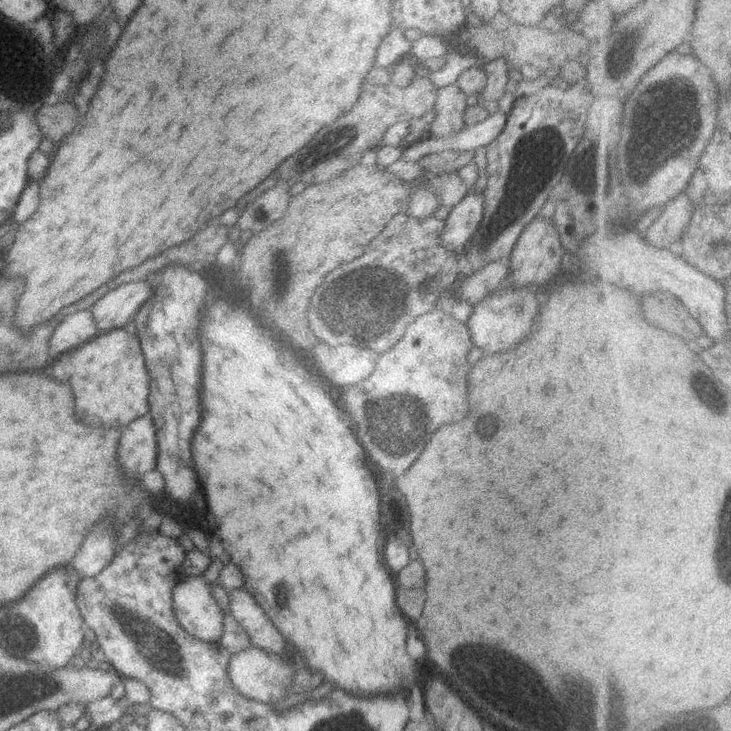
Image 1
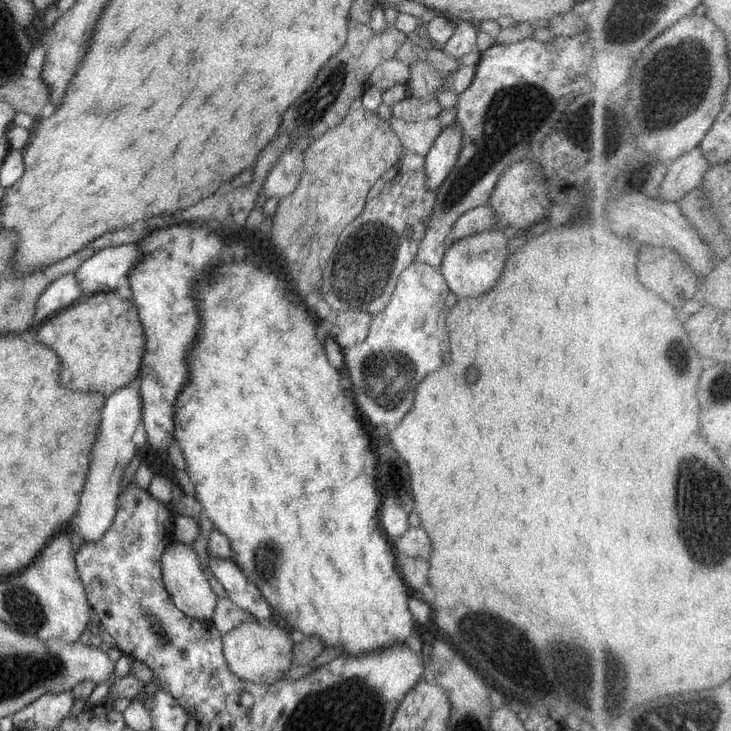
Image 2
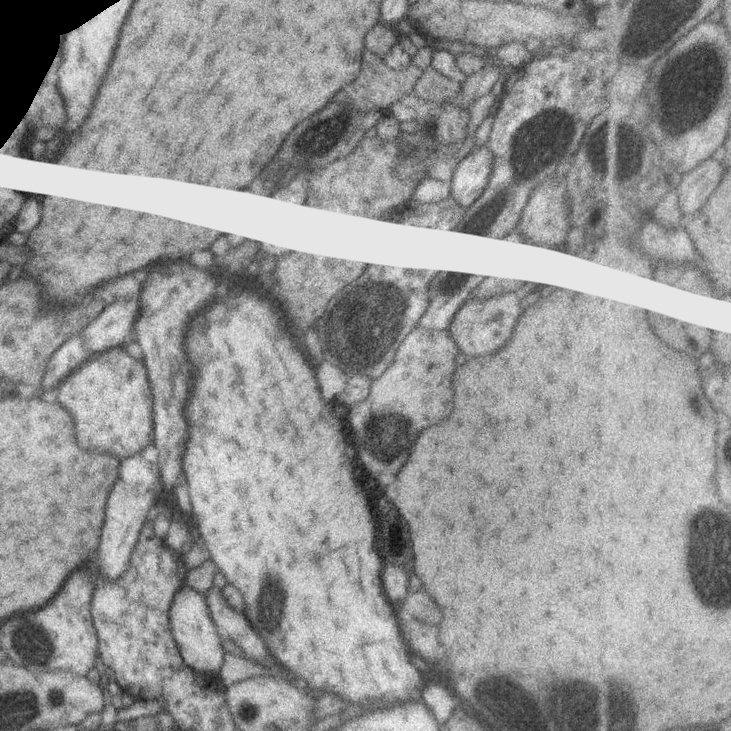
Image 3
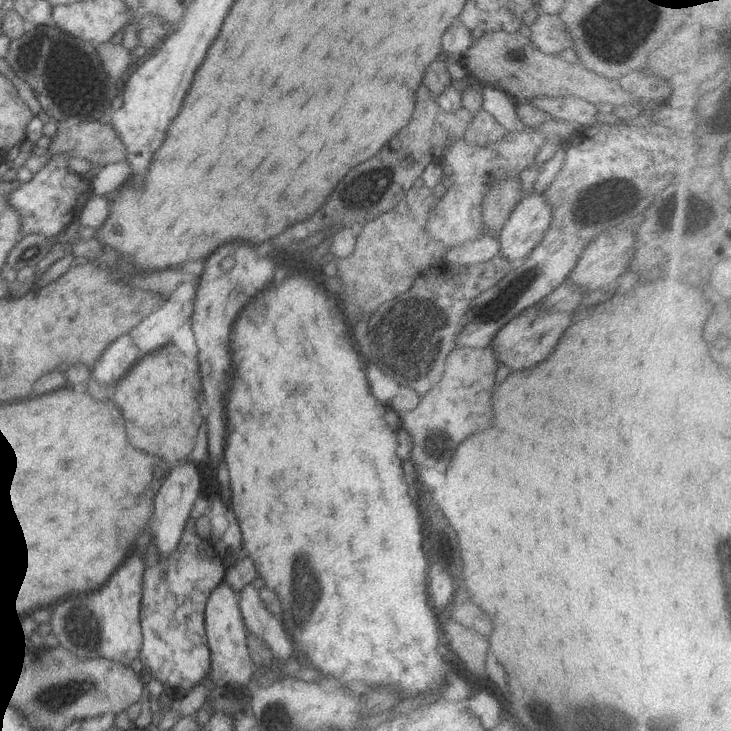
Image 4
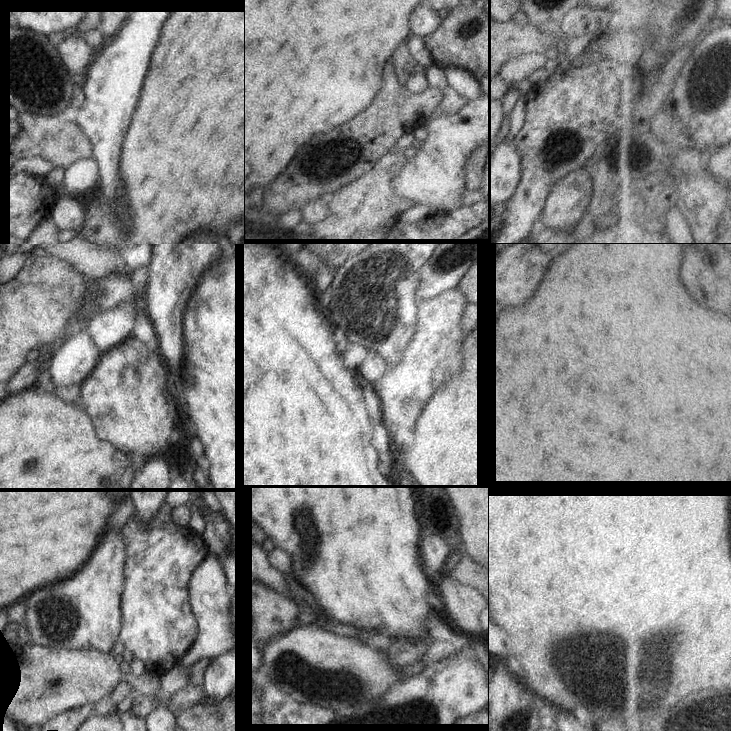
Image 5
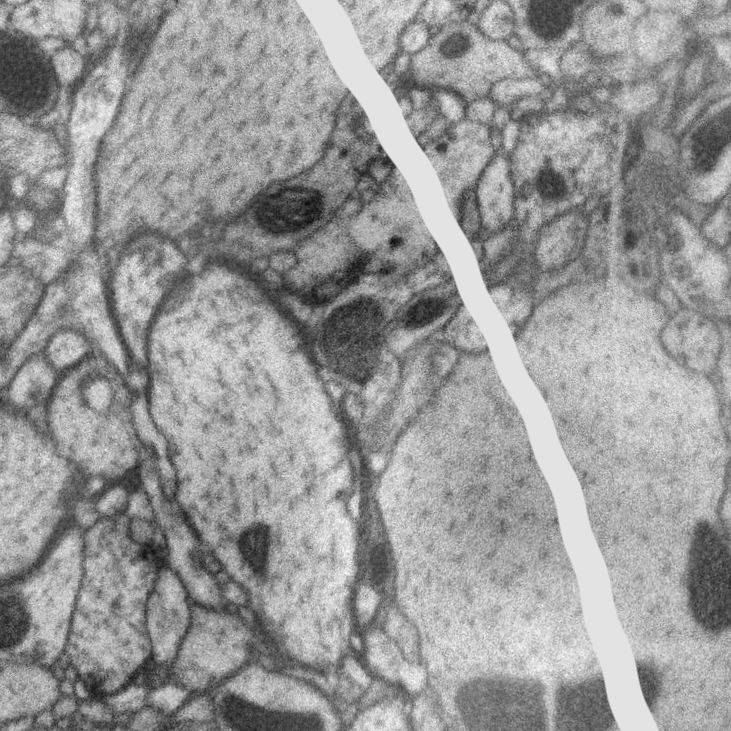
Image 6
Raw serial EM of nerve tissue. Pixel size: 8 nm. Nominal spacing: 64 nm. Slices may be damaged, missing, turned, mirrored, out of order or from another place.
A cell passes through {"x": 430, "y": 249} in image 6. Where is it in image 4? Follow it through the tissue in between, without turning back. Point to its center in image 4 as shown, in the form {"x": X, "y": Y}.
{"x": 457, "y": 221}

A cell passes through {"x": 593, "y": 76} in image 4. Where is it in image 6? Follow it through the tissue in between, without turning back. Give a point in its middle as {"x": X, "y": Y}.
{"x": 461, "y": 58}

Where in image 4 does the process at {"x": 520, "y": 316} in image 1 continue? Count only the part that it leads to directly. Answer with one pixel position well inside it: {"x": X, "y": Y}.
{"x": 530, "y": 339}

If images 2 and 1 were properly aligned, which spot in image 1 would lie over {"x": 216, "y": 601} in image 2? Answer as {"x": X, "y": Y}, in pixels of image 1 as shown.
{"x": 231, "y": 624}

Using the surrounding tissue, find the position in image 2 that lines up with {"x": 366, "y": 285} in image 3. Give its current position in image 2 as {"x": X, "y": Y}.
{"x": 363, "y": 224}

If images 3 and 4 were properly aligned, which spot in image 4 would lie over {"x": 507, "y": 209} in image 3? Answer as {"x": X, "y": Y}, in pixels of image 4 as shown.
{"x": 556, "y": 266}

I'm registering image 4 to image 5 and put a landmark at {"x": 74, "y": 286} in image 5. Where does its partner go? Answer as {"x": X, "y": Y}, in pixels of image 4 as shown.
{"x": 115, "y": 293}

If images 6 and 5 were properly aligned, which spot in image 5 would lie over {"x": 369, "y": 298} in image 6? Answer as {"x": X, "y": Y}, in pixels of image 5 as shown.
{"x": 388, "y": 252}

